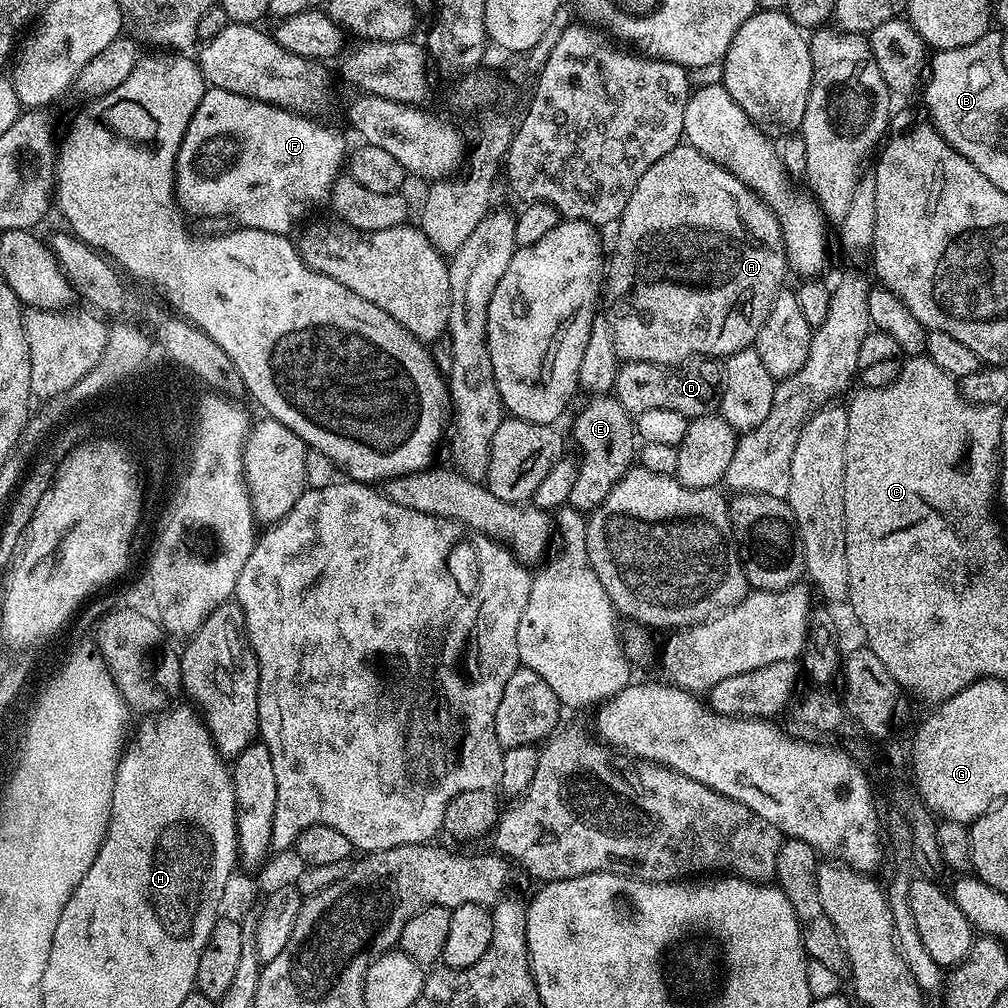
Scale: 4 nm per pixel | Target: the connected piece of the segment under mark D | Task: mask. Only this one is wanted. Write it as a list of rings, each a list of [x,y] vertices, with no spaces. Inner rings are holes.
[[[693,358],[678,364],[629,360],[621,363],[616,374],[614,395],[629,414],[642,410],[678,410],[678,414],[691,418],[713,415],[719,409],[723,389],[724,369],[716,358]]]

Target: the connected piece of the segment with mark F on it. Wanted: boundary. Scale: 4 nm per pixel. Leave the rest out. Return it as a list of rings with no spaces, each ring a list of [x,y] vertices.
[[[209,87],[204,93],[202,102],[190,118],[190,126],[180,143],[178,158],[176,159],[176,199],[179,207],[185,213],[193,212],[196,218],[229,216],[237,225],[246,228],[257,228],[267,232],[278,232],[281,234],[291,233],[291,228],[311,210],[315,204],[320,204],[329,199],[332,191],[332,183],[341,173],[342,165],[346,160],[346,148],[344,152],[344,140],[332,128],[327,128],[324,124],[316,124],[315,119],[301,116],[299,112],[289,112],[286,108],[275,108],[273,104],[264,104],[260,100],[252,100],[242,94],[234,94],[226,91],[225,88]]]

